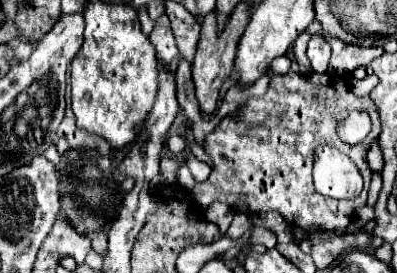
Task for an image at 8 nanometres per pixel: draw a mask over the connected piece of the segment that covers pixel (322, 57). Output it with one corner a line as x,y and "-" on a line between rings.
317,34
311,36
307,46
307,58
313,66
313,72
327,72
329,56
331,56
331,44
323,36

